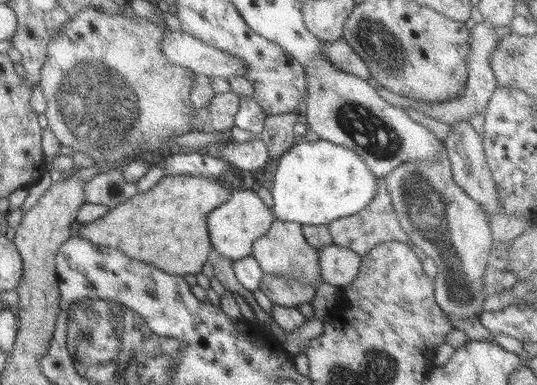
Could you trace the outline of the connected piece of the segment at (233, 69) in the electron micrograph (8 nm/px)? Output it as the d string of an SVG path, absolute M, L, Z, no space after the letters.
M167 27L162 38L162 52L173 64L184 66L194 74L229 80L234 76L244 76L248 66L241 59L205 44L202 40L183 30L171 31Z

